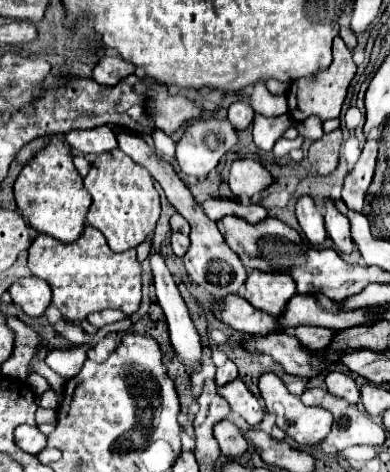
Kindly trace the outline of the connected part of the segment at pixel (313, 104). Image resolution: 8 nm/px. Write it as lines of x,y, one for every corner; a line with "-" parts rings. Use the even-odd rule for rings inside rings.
338,35
334,39
334,61
332,61
332,65
326,71
318,73
316,79
298,79
290,85
288,95
286,95
288,97
288,115
298,123
308,119
310,115
320,117
320,121
340,117
344,97
346,97
346,91
348,91
354,75
356,75
356,65
352,61
352,53
348,51
342,37

